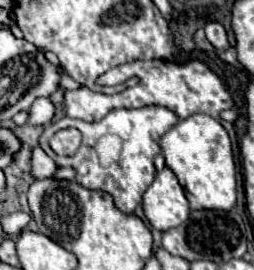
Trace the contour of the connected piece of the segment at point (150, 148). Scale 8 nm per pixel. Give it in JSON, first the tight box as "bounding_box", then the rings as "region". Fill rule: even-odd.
{"bounding_box":[39,106,177,214],"region":[[[145,106],[145,108],[137,108],[137,110],[111,110],[103,120],[99,122],[83,122],[83,120],[75,120],[75,118],[61,118],[57,122],[51,122],[45,126],[43,134],[39,136],[39,146],[47,152],[49,158],[53,158],[53,162],[57,166],[71,166],[77,176],[75,182],[81,184],[87,190],[101,190],[113,196],[115,206],[123,212],[123,214],[133,214],[135,208],[141,204],[141,196],[145,192],[145,188],[153,182],[155,178],[155,166],[153,166],[153,158],[161,152],[159,150],[159,138],[177,124],[177,116],[171,110],[159,108],[159,106]],[[61,128],[77,128],[83,134],[83,142],[79,146],[79,150],[73,156],[67,158],[59,158],[57,154],[53,154],[53,150],[49,148],[49,138],[61,130]],[[103,134],[117,134],[123,140],[123,150],[121,150],[121,158],[119,162],[103,168],[97,160],[97,154],[93,150],[97,138],[101,138]]]}

